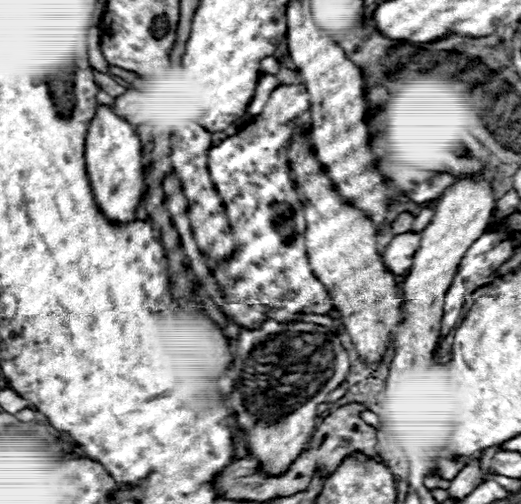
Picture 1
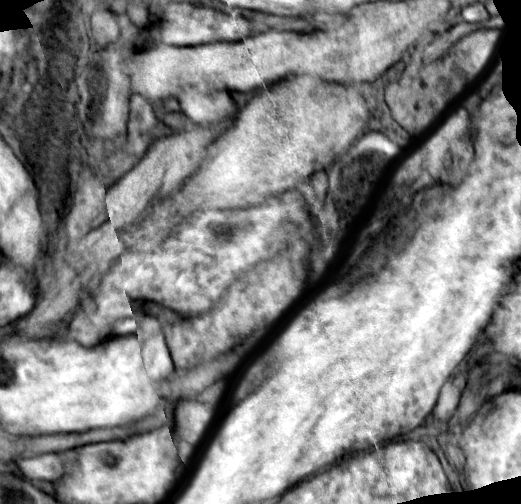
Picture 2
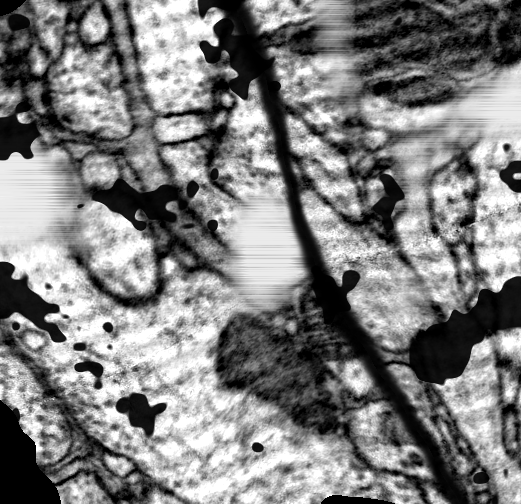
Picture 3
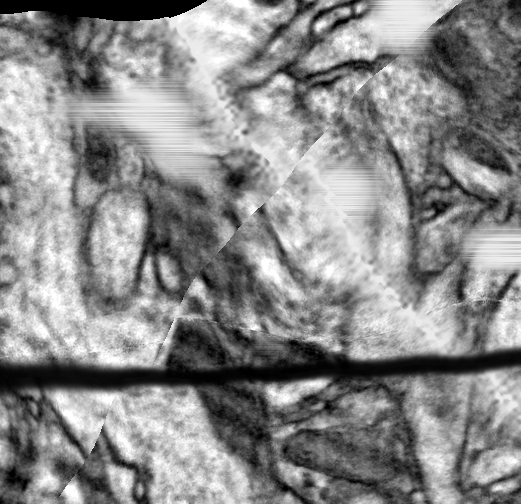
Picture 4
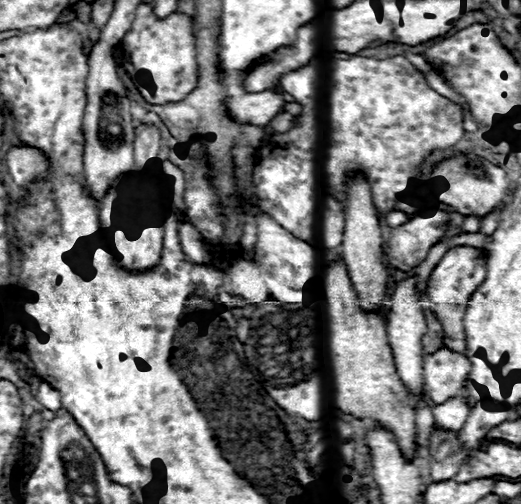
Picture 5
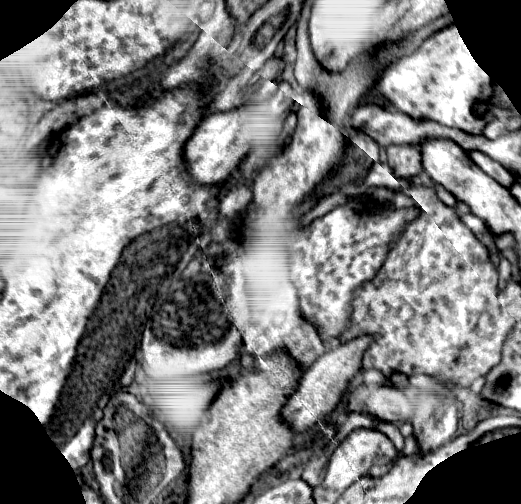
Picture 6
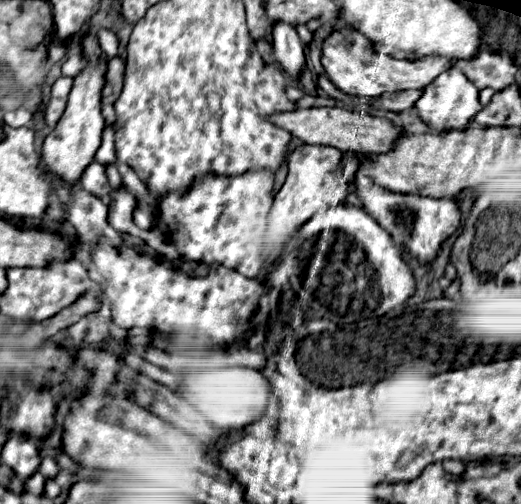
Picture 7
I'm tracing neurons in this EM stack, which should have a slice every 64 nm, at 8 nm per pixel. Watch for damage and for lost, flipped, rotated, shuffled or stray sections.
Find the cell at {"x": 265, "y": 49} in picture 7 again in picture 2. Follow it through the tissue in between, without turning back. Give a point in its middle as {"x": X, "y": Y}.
{"x": 173, "y": 118}

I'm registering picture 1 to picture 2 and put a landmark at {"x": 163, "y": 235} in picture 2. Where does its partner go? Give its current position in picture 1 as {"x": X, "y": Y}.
{"x": 293, "y": 161}

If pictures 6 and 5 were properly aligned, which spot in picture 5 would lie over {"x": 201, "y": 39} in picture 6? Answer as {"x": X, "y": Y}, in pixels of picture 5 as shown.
{"x": 25, "y": 190}

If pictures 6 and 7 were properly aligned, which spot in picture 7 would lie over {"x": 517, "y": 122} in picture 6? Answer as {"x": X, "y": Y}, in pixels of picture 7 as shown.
{"x": 0, "y": 106}

